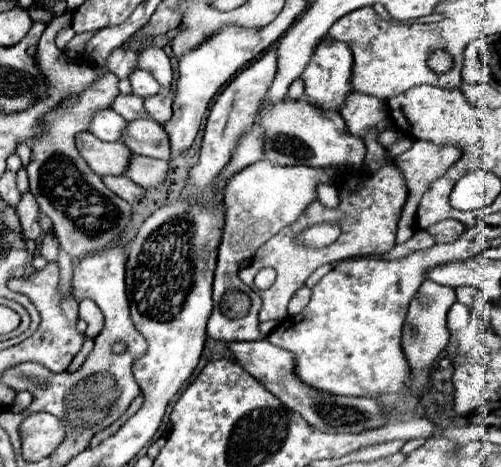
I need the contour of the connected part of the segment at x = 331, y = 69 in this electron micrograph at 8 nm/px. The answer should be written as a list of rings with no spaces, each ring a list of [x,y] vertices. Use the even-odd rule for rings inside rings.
[[[324,36],[322,44],[318,44],[318,48],[314,50],[314,56],[310,58],[306,72],[302,72],[308,100],[324,110],[338,110],[344,102],[344,96],[352,90],[350,72],[352,72],[352,52],[348,44],[342,44],[338,40],[330,40],[330,36]]]

